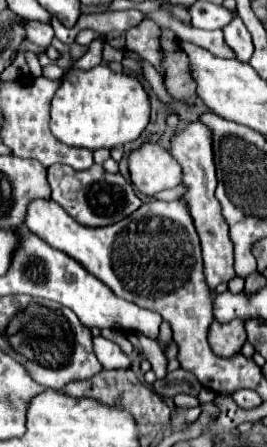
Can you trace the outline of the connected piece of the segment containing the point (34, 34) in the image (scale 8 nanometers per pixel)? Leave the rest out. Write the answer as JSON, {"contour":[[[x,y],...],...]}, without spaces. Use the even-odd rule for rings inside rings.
{"contour":[[[25,20],[25,34],[27,34],[27,42],[39,48],[49,48],[53,40],[53,28],[37,20]]]}

